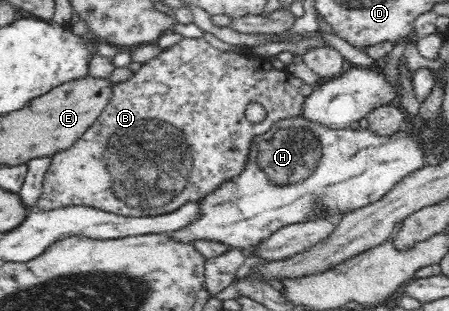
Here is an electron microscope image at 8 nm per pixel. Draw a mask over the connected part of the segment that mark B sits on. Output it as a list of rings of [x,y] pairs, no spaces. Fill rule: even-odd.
[[[184,38],[180,43],[175,43],[170,48],[164,49],[157,59],[152,59],[142,65],[132,79],[116,84],[114,97],[110,99],[110,103],[103,109],[96,122],[74,142],[74,145],[53,155],[44,176],[43,191],[37,200],[36,209],[48,211],[64,207],[87,206],[124,217],[154,217],[176,211],[182,205],[188,204],[188,201],[202,200],[216,191],[223,183],[239,176],[245,170],[251,152],[251,143],[256,137],[270,131],[278,121],[286,121],[300,116],[306,97],[311,95],[312,91],[314,91],[314,87],[297,79],[294,75],[290,75],[286,70],[274,69],[274,65],[262,56],[247,56],[233,51],[220,50],[210,45],[204,38]],[[251,102],[262,103],[266,107],[268,117],[264,123],[252,125],[244,116],[247,104]]]

